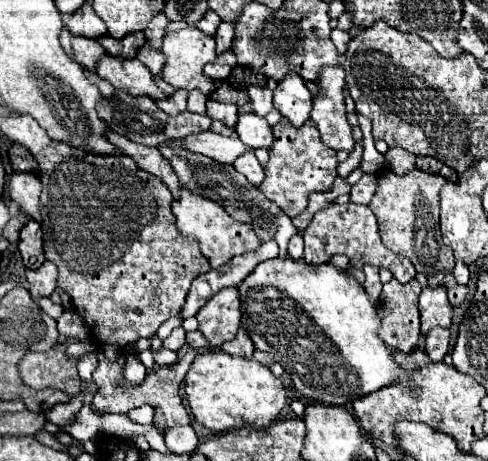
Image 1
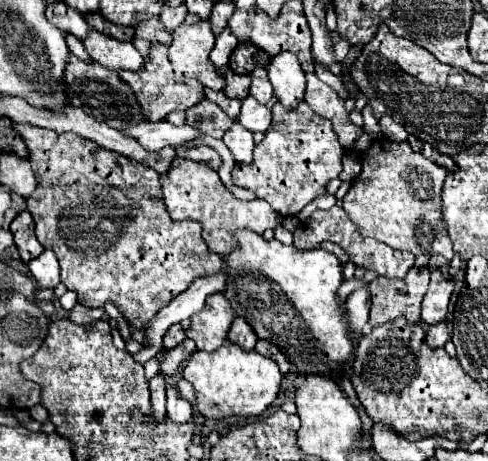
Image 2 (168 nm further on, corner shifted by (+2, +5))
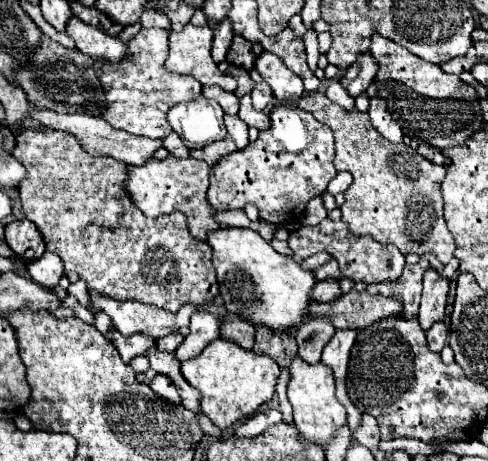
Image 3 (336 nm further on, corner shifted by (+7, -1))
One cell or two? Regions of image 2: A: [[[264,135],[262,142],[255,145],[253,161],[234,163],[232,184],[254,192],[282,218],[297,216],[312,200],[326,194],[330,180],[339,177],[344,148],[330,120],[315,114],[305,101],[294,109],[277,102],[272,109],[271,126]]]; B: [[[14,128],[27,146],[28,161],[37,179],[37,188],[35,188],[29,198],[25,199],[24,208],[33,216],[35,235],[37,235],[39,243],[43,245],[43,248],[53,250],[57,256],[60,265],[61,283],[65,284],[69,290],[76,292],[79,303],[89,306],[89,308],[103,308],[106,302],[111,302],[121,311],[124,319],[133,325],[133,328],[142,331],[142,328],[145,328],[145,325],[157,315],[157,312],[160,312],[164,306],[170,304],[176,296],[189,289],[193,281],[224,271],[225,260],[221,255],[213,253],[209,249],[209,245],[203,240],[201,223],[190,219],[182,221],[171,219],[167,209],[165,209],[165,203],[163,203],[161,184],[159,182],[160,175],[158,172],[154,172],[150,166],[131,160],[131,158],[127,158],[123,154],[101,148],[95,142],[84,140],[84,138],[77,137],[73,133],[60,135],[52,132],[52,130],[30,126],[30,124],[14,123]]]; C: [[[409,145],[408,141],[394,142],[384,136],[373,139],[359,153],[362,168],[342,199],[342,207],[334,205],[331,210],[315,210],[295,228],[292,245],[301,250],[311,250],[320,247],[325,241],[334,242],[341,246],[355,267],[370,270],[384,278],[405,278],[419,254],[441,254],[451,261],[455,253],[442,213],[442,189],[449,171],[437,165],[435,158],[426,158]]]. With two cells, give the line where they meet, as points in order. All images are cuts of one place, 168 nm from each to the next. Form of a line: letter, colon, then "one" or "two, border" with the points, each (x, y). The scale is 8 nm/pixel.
A: one
B: one
C: two, border (342, 206), (346, 216), (363, 236), (381, 241), (394, 249), (410, 251), (415, 257)

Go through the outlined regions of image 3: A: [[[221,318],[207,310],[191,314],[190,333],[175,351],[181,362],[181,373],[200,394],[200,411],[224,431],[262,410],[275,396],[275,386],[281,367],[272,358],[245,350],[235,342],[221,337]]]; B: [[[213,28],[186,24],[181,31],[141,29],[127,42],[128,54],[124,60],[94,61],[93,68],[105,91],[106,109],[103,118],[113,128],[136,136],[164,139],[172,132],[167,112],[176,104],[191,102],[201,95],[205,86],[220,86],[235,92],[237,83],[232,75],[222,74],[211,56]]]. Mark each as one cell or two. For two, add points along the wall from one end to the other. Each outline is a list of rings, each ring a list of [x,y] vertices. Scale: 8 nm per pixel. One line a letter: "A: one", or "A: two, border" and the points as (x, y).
A: two, border (220, 337), (216, 337), (196, 357), (191, 357), (181, 362)
B: two, border (169, 31), (168, 53), (164, 60), (164, 66), (169, 71), (191, 75), (203, 86)

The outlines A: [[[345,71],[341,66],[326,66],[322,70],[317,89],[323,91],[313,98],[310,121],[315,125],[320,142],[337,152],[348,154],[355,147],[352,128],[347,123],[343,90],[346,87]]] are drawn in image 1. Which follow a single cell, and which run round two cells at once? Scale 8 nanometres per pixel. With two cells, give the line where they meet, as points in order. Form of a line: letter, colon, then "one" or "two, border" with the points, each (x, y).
A: one

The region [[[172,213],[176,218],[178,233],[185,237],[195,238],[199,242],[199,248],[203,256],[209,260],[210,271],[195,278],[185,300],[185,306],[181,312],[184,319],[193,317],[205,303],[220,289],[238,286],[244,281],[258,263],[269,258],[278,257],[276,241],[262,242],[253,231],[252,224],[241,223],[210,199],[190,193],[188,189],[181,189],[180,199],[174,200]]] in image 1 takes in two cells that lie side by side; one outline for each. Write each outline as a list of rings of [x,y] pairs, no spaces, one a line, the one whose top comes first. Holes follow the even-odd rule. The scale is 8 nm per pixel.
[[[181,189],[180,199],[173,201],[172,213],[176,218],[178,233],[195,238],[196,242],[199,242],[201,253],[209,260],[210,268],[219,269],[236,255],[258,249],[262,245],[251,223],[236,221],[223,210],[223,207],[219,206],[219,203],[190,193],[188,189]]]
[[[270,239],[262,242],[258,249],[236,255],[219,269],[210,268],[191,284],[181,316],[184,319],[193,317],[220,289],[240,285],[240,281],[244,281],[258,263],[274,257],[278,257],[278,246]]]

